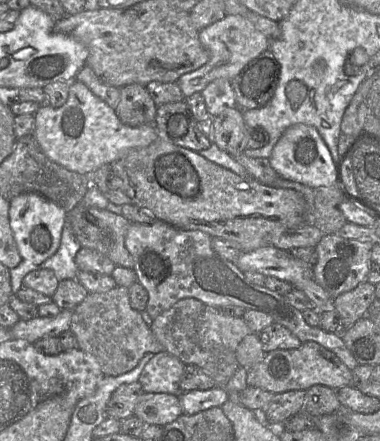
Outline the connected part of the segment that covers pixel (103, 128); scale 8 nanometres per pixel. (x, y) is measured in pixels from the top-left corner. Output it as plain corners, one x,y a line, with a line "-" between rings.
77,80
70,82
68,99
62,106
40,105
32,135
50,160
87,176
128,150
147,147
158,139
155,125
129,127
123,124
113,108

